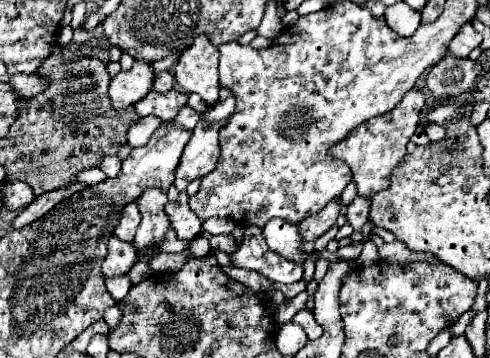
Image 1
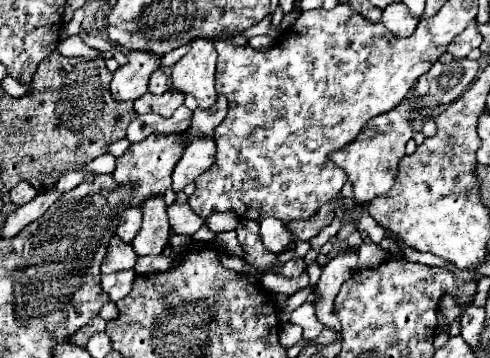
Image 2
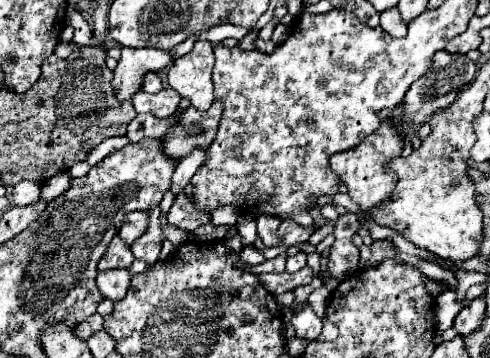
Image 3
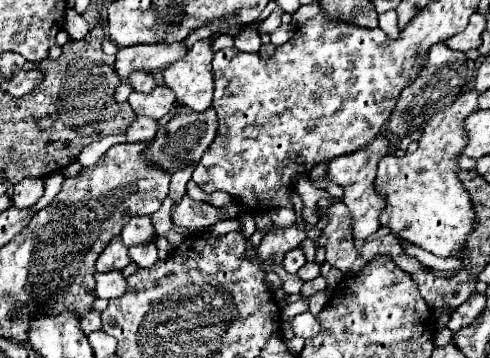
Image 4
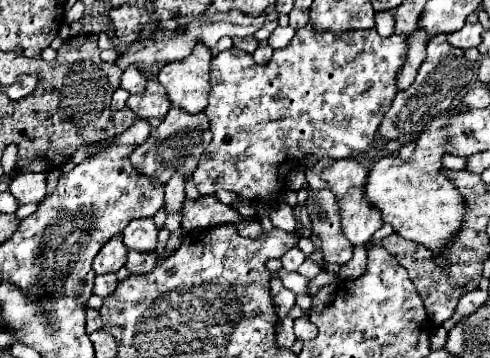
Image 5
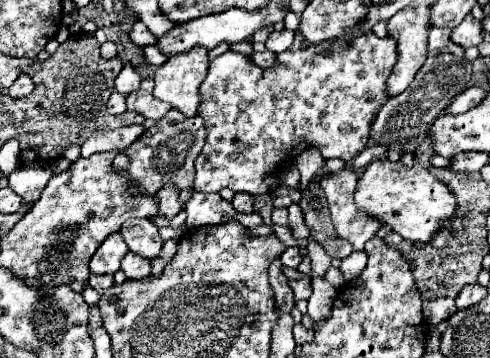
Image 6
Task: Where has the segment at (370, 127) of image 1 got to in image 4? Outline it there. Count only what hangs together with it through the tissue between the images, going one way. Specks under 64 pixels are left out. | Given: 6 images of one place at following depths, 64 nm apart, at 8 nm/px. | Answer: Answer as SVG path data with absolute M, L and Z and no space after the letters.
M380 132L366 148L362 150L356 150L352 154L344 154L344 156L336 156L330 160L328 164L328 174L332 178L332 182L340 184L344 188L344 204L348 206L348 210L352 212L352 218L354 218L354 224L352 224L352 230L354 230L354 238L356 240L366 240L368 236L372 236L380 224L378 224L378 214L380 210L384 208L384 196L380 196L380 192L376 192L376 168L378 168L378 162L390 154L392 150L392 144L386 140L386 136Z

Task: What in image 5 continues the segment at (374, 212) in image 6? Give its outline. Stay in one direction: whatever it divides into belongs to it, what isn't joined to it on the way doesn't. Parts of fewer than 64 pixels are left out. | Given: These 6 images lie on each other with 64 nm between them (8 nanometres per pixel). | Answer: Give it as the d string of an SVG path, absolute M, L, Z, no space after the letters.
M456 106L434 118L420 134L418 146L408 160L396 156L376 160L366 184L366 198L382 212L382 220L392 224L394 232L402 238L422 244L432 252L442 252L456 238L466 214L464 198L460 196L458 188L444 174L440 174L442 156L446 154L448 142L448 120L466 110L468 108Z

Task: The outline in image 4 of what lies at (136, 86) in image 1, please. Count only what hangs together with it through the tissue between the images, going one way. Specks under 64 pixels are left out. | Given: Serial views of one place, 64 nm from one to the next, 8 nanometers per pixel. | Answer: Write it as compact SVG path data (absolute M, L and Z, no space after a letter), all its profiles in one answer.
M182 42L176 44L138 44L138 46L128 46L120 48L116 54L116 66L114 70L120 76L120 84L116 88L116 102L126 102L132 86L128 84L128 76L132 70L156 70L170 66L172 62L180 60L188 50L184 48Z

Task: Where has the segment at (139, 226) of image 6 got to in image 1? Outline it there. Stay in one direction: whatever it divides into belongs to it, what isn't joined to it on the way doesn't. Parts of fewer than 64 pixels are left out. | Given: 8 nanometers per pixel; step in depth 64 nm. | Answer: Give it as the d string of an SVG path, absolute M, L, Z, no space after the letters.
M136 202L126 204L124 210L122 210L122 218L120 218L118 226L114 228L114 234L116 234L120 240L124 240L124 242L132 242L138 224L140 224L140 212L138 212Z

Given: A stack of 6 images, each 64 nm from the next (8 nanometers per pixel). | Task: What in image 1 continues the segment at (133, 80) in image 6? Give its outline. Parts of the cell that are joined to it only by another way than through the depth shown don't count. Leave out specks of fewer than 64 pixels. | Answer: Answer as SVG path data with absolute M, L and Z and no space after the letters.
M162 72L156 80L154 80L154 90L156 92L170 92L172 88L176 88L176 80L172 72Z

